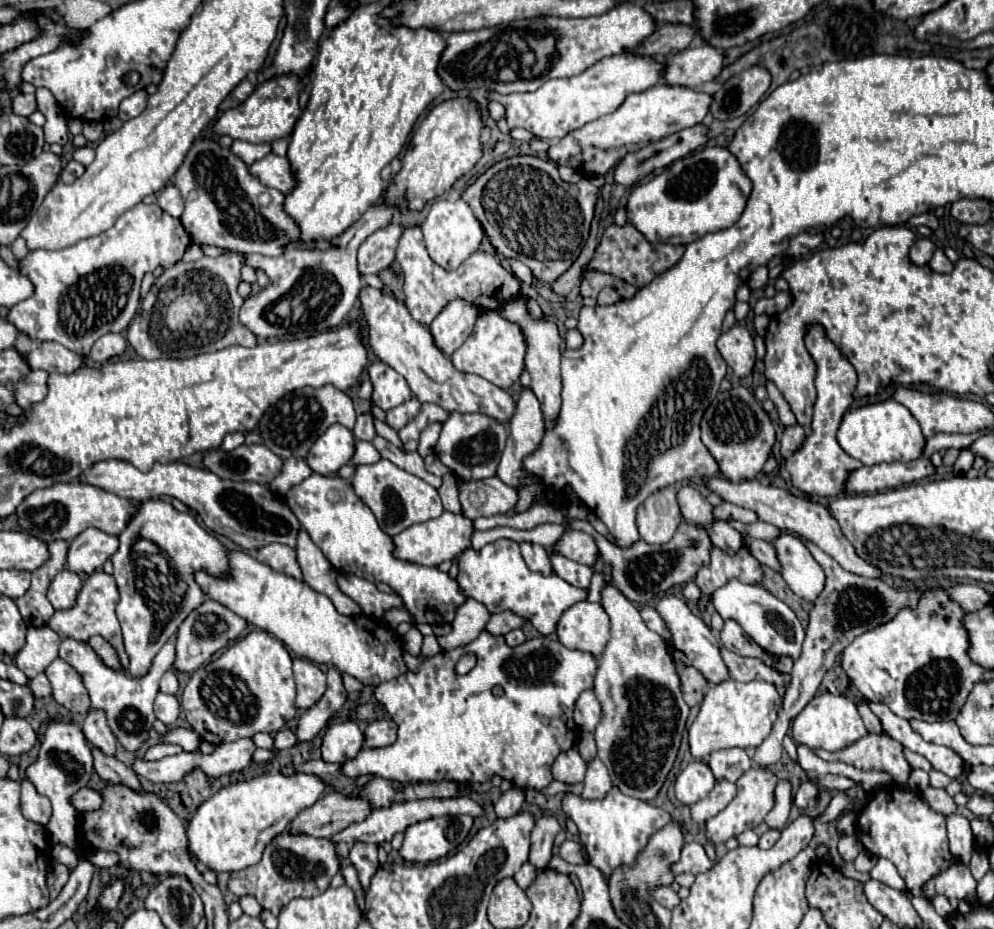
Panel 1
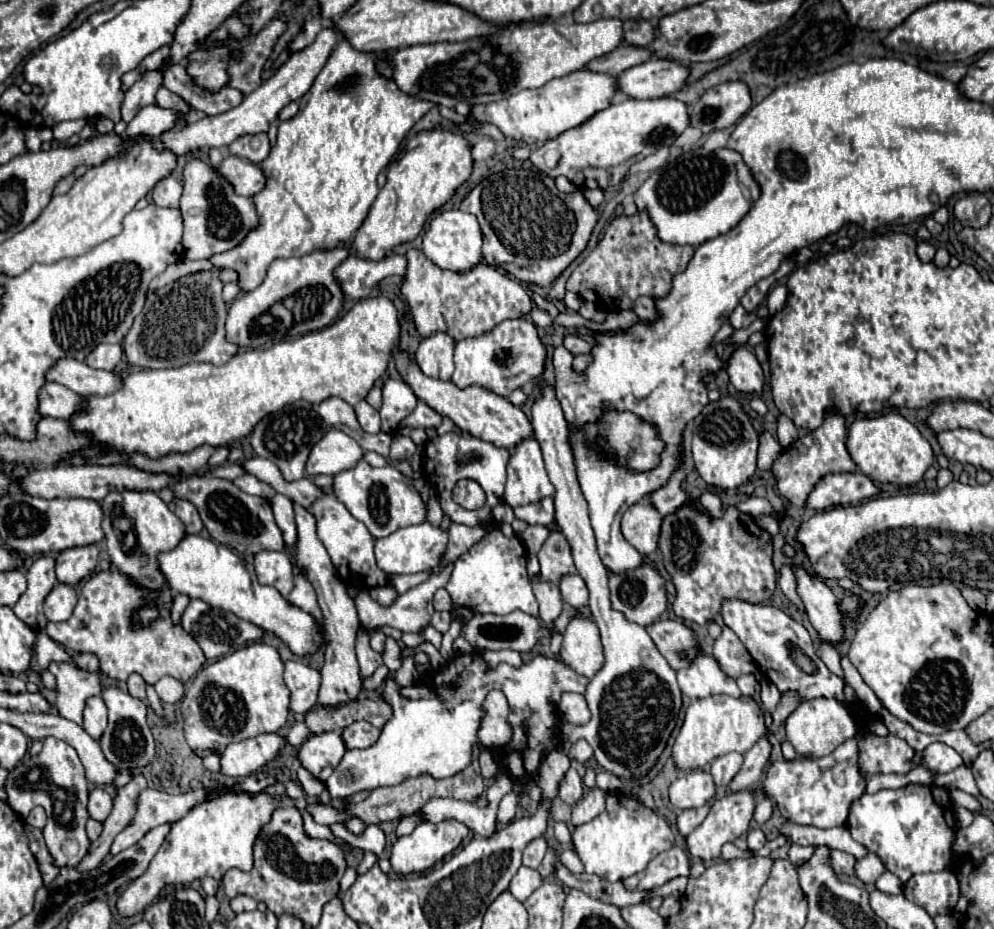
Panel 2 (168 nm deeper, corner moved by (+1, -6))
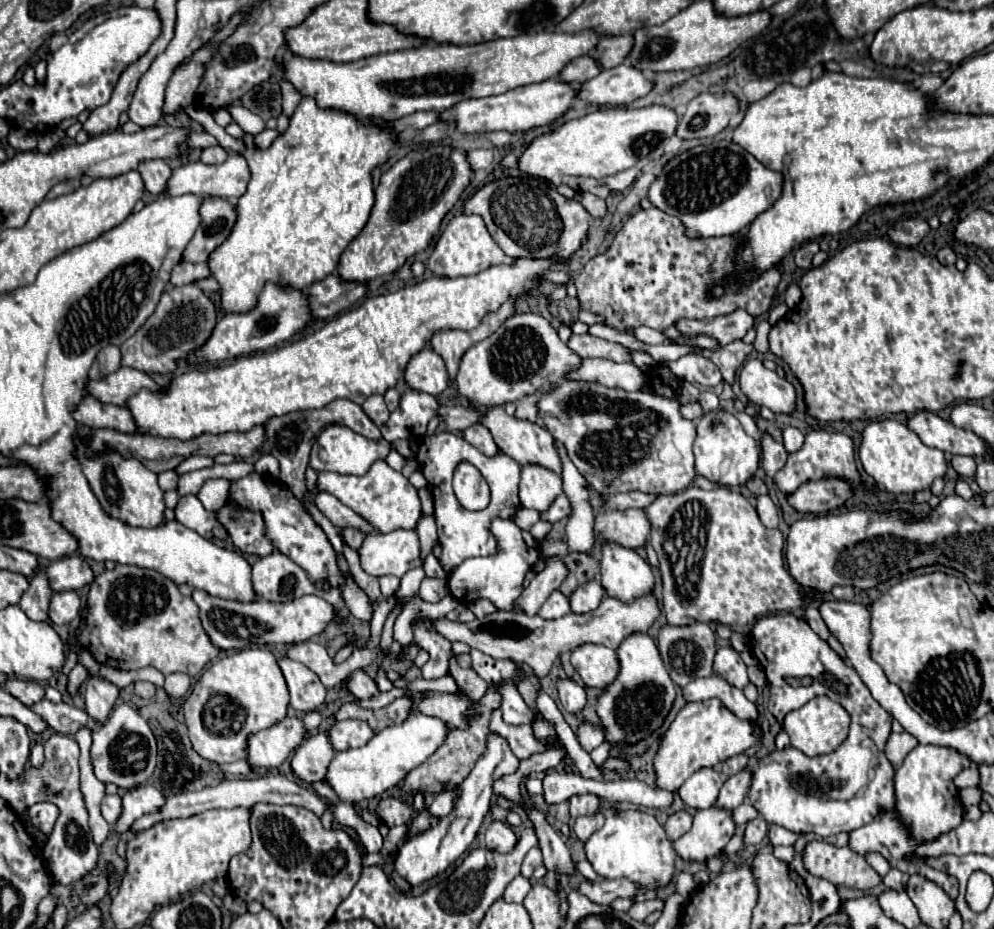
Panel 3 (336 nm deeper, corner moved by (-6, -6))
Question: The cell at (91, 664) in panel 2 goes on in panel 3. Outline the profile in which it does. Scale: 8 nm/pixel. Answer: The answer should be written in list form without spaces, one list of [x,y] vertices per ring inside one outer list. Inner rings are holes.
[[[76,664],[76,666],[72,668],[72,672],[68,674],[68,688],[70,688],[72,692],[76,692],[76,690],[80,688],[80,684],[82,684],[84,680],[88,680],[88,678],[90,678],[88,668],[82,666],[82,664]]]

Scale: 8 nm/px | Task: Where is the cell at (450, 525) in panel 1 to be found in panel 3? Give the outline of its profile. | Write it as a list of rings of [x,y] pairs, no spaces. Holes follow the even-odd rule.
[[[394,530],[388,534],[370,532],[360,550],[364,572],[372,576],[392,574],[402,578],[408,570],[422,566],[420,538],[416,530]]]

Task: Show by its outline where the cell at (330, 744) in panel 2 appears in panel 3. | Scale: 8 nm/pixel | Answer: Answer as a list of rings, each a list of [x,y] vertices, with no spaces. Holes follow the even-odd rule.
[[[316,732],[308,736],[294,752],[292,770],[298,778],[302,778],[308,784],[324,780],[334,754],[336,750],[332,748],[328,732]]]

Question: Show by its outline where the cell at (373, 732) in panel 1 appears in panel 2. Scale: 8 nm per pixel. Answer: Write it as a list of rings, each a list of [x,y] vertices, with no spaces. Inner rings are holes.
[[[353,722],[351,726],[343,728],[343,742],[345,746],[351,750],[351,748],[369,748],[371,744],[377,742],[379,738],[379,728],[371,726],[369,722]]]

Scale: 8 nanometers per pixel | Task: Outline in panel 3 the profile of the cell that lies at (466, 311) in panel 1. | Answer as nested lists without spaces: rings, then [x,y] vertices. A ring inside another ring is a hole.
[[[422,348],[406,366],[406,384],[418,392],[440,396],[448,388],[448,370],[444,358],[432,348]]]

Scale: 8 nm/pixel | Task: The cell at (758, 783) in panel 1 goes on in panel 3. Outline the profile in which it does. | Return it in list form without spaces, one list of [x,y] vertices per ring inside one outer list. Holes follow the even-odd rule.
[[[712,806],[694,814],[694,826],[674,842],[674,850],[682,860],[704,862],[720,854],[736,832],[732,810]]]

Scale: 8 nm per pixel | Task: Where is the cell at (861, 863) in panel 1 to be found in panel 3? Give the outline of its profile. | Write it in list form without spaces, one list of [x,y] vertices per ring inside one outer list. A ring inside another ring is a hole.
[[[892,868],[886,876],[882,876],[882,882],[884,882],[888,888],[892,888],[892,890],[904,890],[904,886],[906,886],[906,882],[908,882],[908,874]]]

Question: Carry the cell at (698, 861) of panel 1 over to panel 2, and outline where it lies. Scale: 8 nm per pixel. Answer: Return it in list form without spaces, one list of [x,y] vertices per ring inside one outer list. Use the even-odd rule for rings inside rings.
[[[673,846],[671,850],[655,856],[645,870],[633,874],[631,878],[625,878],[623,886],[627,886],[627,890],[651,890],[663,886],[671,878],[689,876],[689,866],[691,864],[687,852]]]

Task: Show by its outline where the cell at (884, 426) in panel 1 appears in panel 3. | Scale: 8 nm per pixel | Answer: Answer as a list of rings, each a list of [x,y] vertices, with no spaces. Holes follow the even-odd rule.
[[[890,418],[870,422],[864,428],[858,456],[866,474],[870,474],[878,486],[882,486],[892,494],[900,494],[900,492],[912,494],[912,492],[930,488],[934,478],[942,478],[948,470],[942,450],[926,446],[918,438],[918,434],[908,428],[908,424],[890,420]]]

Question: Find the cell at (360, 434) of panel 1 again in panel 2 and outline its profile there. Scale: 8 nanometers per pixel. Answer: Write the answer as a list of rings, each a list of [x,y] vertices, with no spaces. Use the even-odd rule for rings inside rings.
[[[365,400],[357,402],[355,404],[355,414],[357,414],[357,420],[361,424],[361,428],[369,434],[377,434],[379,428],[381,428],[381,418],[379,418],[379,412],[375,408],[371,408]]]

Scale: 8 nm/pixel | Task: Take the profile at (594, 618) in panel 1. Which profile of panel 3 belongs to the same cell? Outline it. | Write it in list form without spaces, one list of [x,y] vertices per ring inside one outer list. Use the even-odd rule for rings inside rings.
[[[582,644],[572,652],[572,666],[590,688],[602,690],[618,674],[616,652],[602,644]]]

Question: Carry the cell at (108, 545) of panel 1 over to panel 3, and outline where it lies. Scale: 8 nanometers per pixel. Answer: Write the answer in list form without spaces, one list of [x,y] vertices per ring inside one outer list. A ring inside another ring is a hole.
[[[82,556],[60,558],[48,566],[46,574],[50,578],[50,586],[54,592],[78,590],[94,580],[94,572]]]

